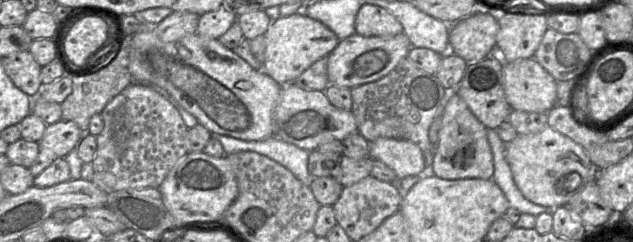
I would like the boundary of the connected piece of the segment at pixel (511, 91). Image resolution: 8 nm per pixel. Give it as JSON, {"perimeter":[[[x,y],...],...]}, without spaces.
{"perimeter":[[[533,57],[505,62],[503,74],[512,111],[548,113],[555,107],[557,81]]]}

